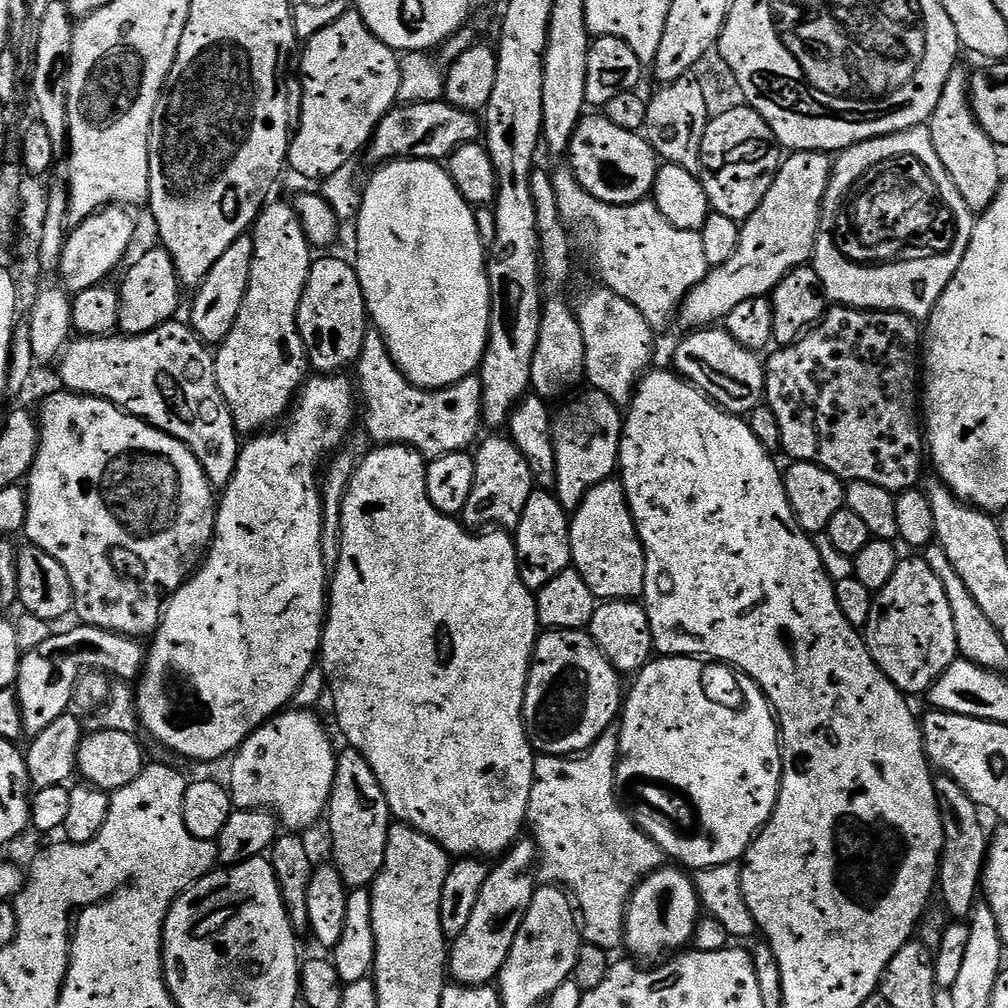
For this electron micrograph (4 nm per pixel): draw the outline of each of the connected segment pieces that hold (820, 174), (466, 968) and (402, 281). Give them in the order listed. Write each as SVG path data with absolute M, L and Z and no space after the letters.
M792 152L781 163L776 171L770 190L766 190L766 198L748 220L743 221L740 229L738 250L734 250L734 258L722 266L708 271L706 278L680 303L678 320L685 324L685 329L699 330L709 326L719 325L734 310L734 306L746 302L746 298L768 296L776 289L778 282L786 278L795 268L803 268L811 261L812 251L816 245L818 234L822 231L820 224L820 208L825 207L824 195L828 189L828 179L832 176L834 163L831 155L822 152Z
M535 839L517 840L499 857L498 863L500 865L497 868L489 871L482 894L478 894L478 906L474 906L474 914L470 914L466 930L462 930L462 934L451 941L446 961L451 979L470 988L492 984L499 977L510 954L510 946L514 946L514 938L522 926L522 918L526 918L526 910L530 910L530 902L538 887L538 849Z
M434 160L385 163L366 184L356 227L354 267L364 291L371 323L384 335L398 370L416 388L448 388L473 375L484 360L492 317L486 245L478 234L476 213L458 194L447 167Z

